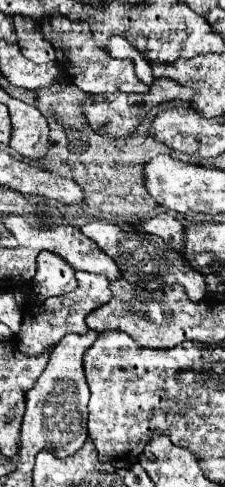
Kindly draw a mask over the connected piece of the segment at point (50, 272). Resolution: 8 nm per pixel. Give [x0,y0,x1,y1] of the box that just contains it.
[28,251,76,303]

